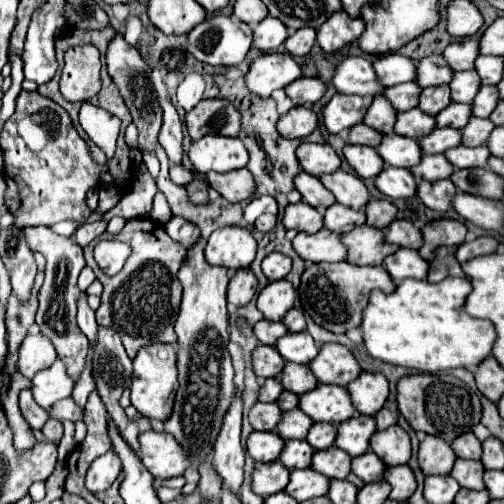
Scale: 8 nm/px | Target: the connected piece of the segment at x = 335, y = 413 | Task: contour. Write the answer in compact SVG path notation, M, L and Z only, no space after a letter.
M317 385L313 391L299 397L299 409L313 421L325 421L339 425L353 417L355 409L345 387Z

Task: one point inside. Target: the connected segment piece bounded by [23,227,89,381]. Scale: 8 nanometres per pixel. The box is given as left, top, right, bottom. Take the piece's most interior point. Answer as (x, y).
(58, 297)

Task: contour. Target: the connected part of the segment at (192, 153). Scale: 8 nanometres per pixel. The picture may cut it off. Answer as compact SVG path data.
M203 135L189 149L189 159L197 173L207 171L231 171L247 165L249 155L237 137Z

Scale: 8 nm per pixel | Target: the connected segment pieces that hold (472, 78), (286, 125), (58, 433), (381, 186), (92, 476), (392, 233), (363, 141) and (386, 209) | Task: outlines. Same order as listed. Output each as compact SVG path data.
M475 71L453 73L449 89L451 89L451 101L471 103L471 99L475 97L475 91L479 91L479 77L475 75Z
M293 107L277 121L277 131L285 139L301 139L313 133L317 127L317 115L309 107Z
M49 419L49 421L47 421L45 425L43 425L41 433L45 435L45 439L47 439L47 441L53 441L53 443L59 443L59 439L63 437L63 425L61 425L61 421L55 421L55 419Z
M385 167L381 175L375 179L377 189L391 197L391 199L407 199L413 197L417 191L417 183L409 169L399 169L399 167Z
M107 451L105 455L97 457L91 463L91 467L87 471L85 485L91 493L105 491L119 477L119 473L121 473L121 463L119 463L117 455L113 455L113 451Z
M395 219L385 229L385 239L387 239L387 243L395 243L395 245L407 247L407 249L419 249L423 243L421 231L417 227L413 227L413 223L407 219L401 219L401 221Z
M359 123L355 127L349 129L349 135L347 135L347 143L353 143L353 145L369 145L369 147L377 147L379 145L379 139L383 135L381 133L375 133L371 127Z
M373 199L365 205L363 211L367 215L367 225L375 229L385 229L397 215L397 207L387 199Z

